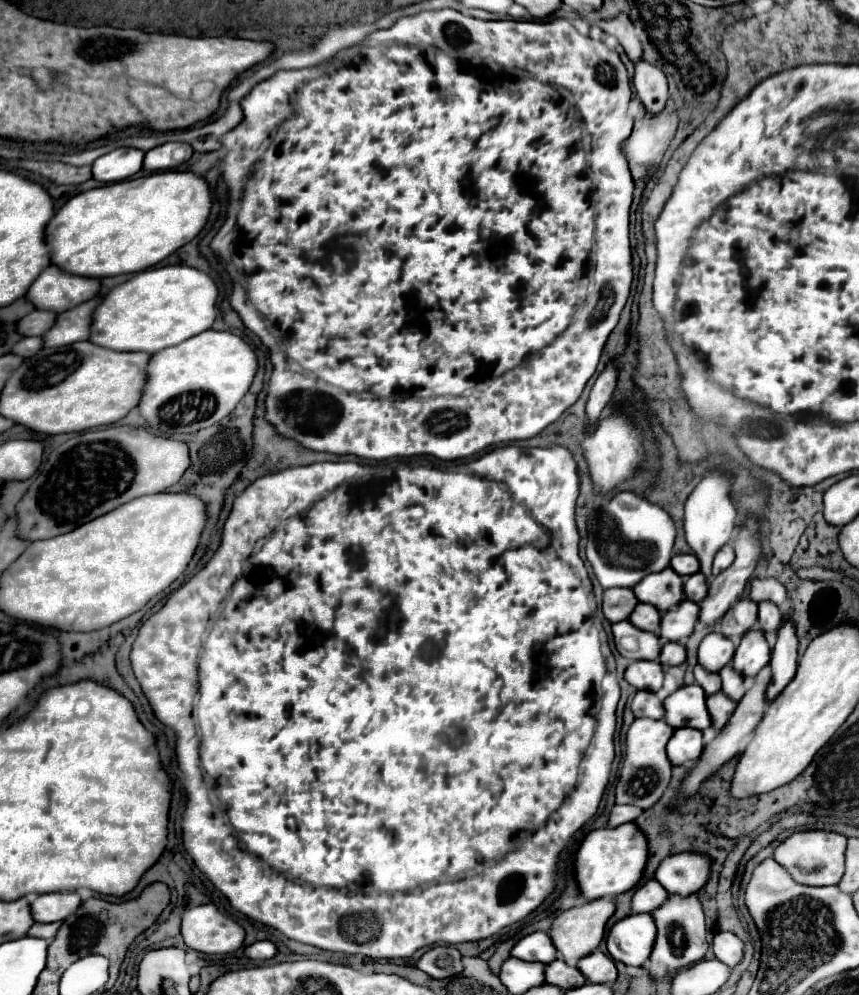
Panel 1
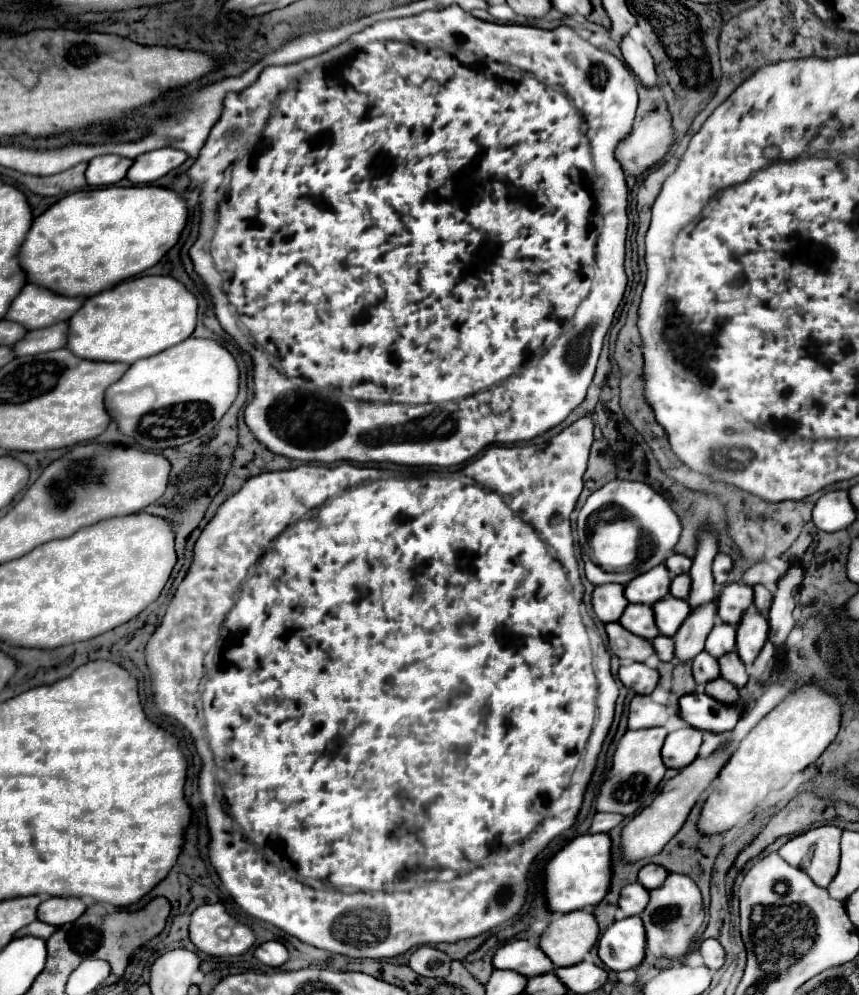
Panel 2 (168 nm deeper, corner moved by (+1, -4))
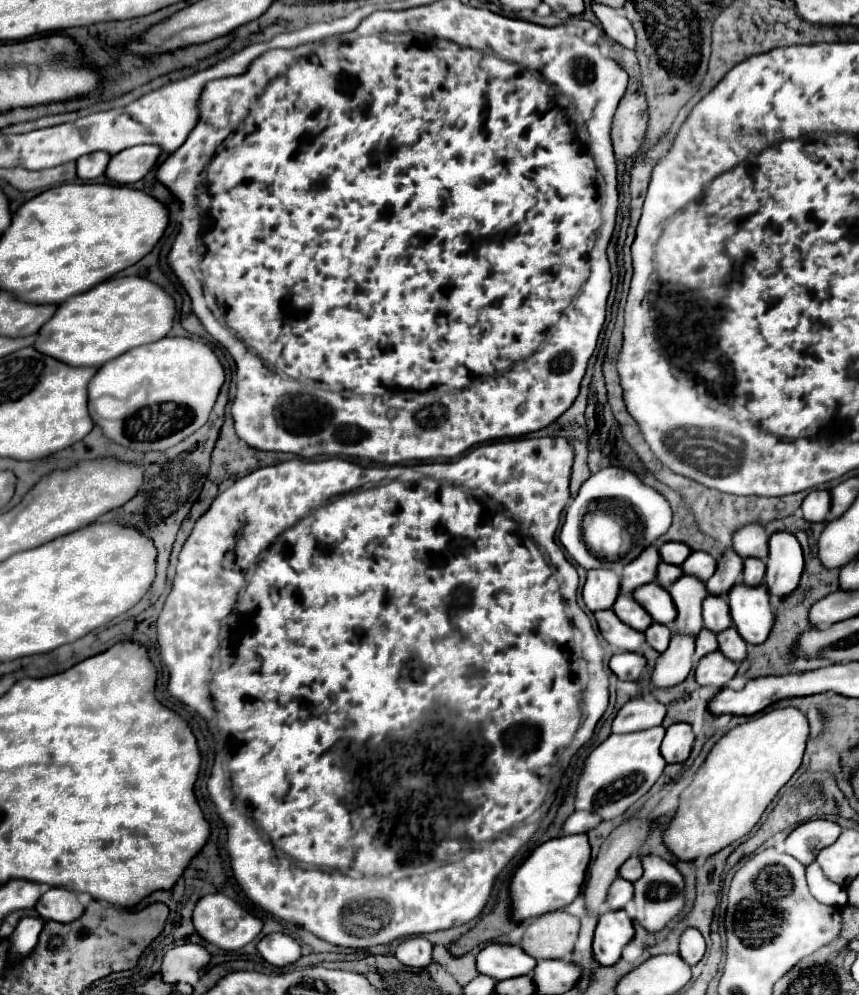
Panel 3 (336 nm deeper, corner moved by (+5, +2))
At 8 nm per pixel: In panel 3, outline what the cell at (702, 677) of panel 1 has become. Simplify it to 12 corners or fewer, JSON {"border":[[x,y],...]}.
{"border":[[703,628],[695,640],[695,656],[717,648],[717,634]]}

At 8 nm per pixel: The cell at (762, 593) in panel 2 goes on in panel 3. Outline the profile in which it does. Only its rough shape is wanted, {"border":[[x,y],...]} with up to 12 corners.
{"border":[[759,558],[743,560],[743,582],[761,584],[765,564]]}

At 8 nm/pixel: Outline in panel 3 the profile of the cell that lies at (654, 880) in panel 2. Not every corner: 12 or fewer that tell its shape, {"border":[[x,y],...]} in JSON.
{"border":[[631,856],[619,868],[619,876],[635,882],[641,876],[641,862]]}

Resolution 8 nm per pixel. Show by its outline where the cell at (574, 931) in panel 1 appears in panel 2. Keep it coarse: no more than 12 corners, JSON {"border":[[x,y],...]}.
{"border":[[563,914],[541,936],[557,968],[579,964],[599,938],[595,914]]}

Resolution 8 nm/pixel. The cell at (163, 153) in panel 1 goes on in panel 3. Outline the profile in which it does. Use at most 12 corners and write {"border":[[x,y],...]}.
{"border":[[133,146],[111,156],[105,176],[115,184],[141,180],[159,146]]}

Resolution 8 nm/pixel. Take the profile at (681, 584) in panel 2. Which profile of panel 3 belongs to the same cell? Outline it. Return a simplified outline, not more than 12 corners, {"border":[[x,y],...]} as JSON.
{"border":[[661,562],[657,580],[663,588],[681,576],[679,566]]}

